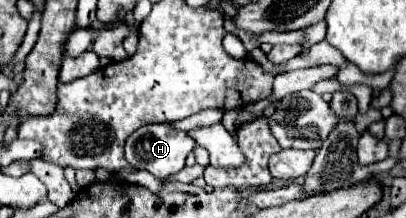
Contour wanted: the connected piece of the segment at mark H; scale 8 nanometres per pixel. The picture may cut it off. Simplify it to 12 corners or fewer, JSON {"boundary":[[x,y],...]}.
{"boundary":[[142,125],[126,139],[130,167],[178,173],[196,145],[186,131]]}

